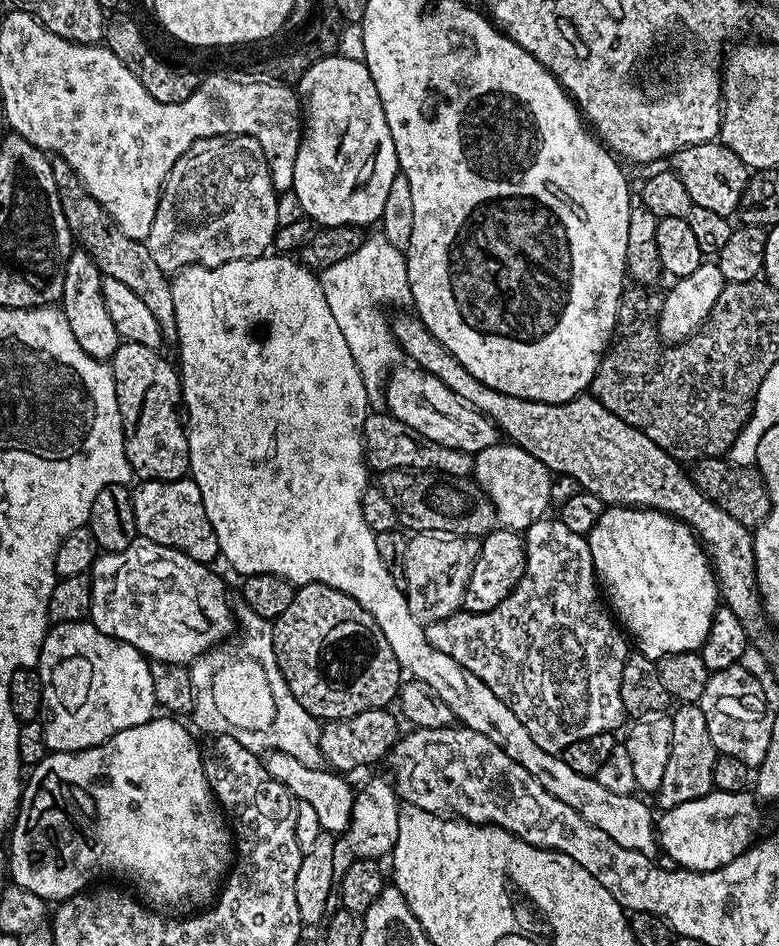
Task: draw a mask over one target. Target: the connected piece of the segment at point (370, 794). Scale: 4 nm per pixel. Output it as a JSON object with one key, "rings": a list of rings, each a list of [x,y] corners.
{"rings":[[[391,779],[372,780],[352,797],[352,821],[334,846],[334,870],[337,877],[344,876],[355,860],[376,860],[397,847],[398,818],[402,801],[396,794]]]}

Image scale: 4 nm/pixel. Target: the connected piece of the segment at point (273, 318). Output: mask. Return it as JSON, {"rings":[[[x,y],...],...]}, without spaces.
{"rings":[[[265,254],[249,260],[231,260],[222,266],[214,266],[213,268],[207,268],[201,264],[190,264],[187,268],[182,268],[175,273],[171,277],[171,282],[172,293],[174,294],[174,318],[176,319],[175,343],[180,344],[180,360],[178,359],[180,390],[183,407],[185,409],[188,407],[188,416],[186,412],[188,471],[190,478],[202,494],[202,506],[206,506],[206,518],[210,518],[210,526],[214,526],[214,534],[218,534],[218,546],[220,547],[222,560],[225,560],[234,571],[240,572],[241,577],[271,574],[271,576],[280,576],[283,580],[289,580],[293,586],[325,584],[331,588],[342,590],[342,594],[350,594],[350,598],[357,600],[362,606],[362,610],[366,610],[374,618],[378,630],[382,630],[386,642],[390,642],[390,650],[394,650],[394,658],[398,658],[401,669],[411,679],[426,682],[426,686],[430,686],[434,690],[434,694],[438,694],[438,698],[442,698],[442,702],[446,702],[446,706],[450,706],[453,717],[463,727],[474,730],[478,734],[486,734],[486,738],[490,738],[490,742],[497,744],[515,764],[525,768],[546,791],[554,794],[554,798],[566,802],[566,806],[570,806],[578,815],[586,818],[586,822],[590,822],[590,826],[598,826],[598,830],[610,834],[610,838],[614,838],[614,842],[618,842],[618,846],[626,846],[626,850],[638,850],[642,854],[655,857],[656,852],[658,852],[658,828],[654,823],[654,812],[651,807],[648,809],[640,801],[641,797],[639,795],[614,794],[611,790],[606,790],[606,786],[598,786],[595,778],[583,776],[574,770],[570,770],[570,766],[566,766],[564,759],[557,753],[542,750],[542,746],[538,746],[534,742],[534,738],[530,738],[526,726],[522,726],[522,722],[518,722],[514,710],[510,710],[510,706],[506,706],[506,702],[502,702],[502,698],[498,698],[498,694],[494,694],[494,690],[490,690],[490,686],[486,686],[486,682],[482,682],[482,678],[470,674],[470,670],[466,670],[461,664],[454,662],[454,658],[450,654],[442,654],[442,650],[434,647],[428,640],[425,625],[416,620],[414,614],[410,614],[408,597],[404,595],[403,587],[398,583],[397,577],[395,580],[388,573],[391,572],[389,565],[384,564],[382,558],[378,558],[376,533],[370,530],[370,526],[366,526],[366,518],[362,518],[362,502],[360,499],[365,490],[370,487],[370,480],[368,480],[370,469],[364,463],[364,438],[362,435],[364,419],[370,415],[370,401],[366,394],[366,386],[362,382],[362,374],[354,362],[354,354],[350,354],[350,346],[342,335],[342,329],[338,327],[338,322],[334,322],[334,314],[330,314],[330,306],[326,303],[326,294],[322,294],[319,275],[303,266],[299,259],[293,258],[291,255]]]}

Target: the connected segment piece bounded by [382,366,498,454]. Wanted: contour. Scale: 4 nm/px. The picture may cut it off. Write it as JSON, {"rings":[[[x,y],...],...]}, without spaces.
{"rings":[[[415,366],[404,367],[391,369],[382,393],[383,403],[388,403],[387,411],[398,418],[398,422],[410,426],[410,430],[422,434],[430,442],[438,442],[438,446],[450,446],[463,452],[475,454],[486,450],[486,446],[497,444],[498,429],[490,418],[458,398],[458,394],[454,394],[450,386],[438,382],[434,374]]]}

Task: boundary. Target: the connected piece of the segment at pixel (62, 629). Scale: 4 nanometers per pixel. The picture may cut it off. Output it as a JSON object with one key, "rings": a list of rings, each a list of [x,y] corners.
{"rings":[[[84,620],[49,627],[38,671],[44,695],[44,741],[49,752],[81,752],[98,746],[122,730],[153,719],[152,711],[158,708],[145,656]]]}

